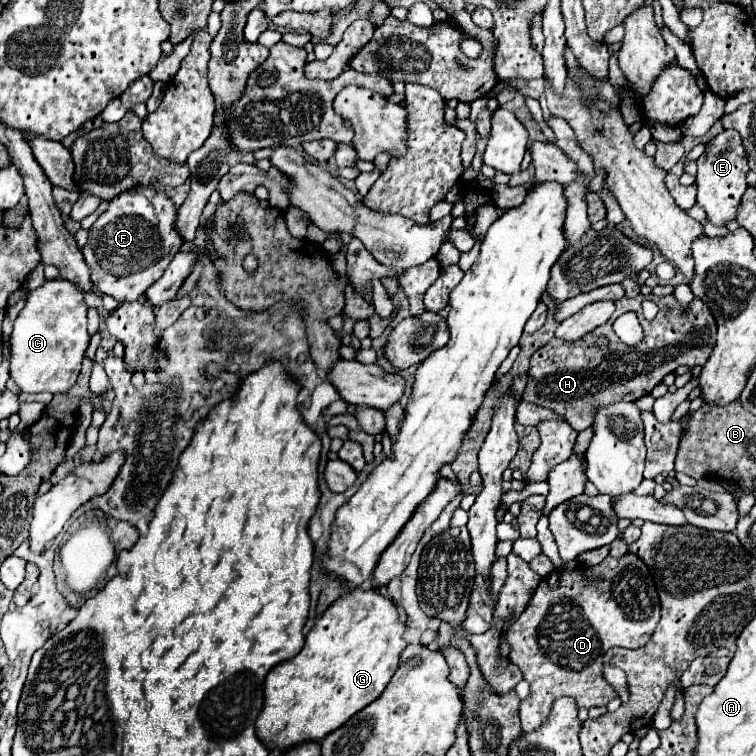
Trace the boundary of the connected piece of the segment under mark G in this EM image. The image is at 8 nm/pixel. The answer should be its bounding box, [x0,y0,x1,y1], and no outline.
[255,587,407,751]

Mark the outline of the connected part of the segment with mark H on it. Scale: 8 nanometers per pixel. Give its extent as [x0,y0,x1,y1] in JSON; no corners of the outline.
[523,295,715,431]

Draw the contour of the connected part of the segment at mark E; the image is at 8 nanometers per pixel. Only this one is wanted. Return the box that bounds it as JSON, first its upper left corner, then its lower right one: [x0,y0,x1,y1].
[697,129,747,225]

